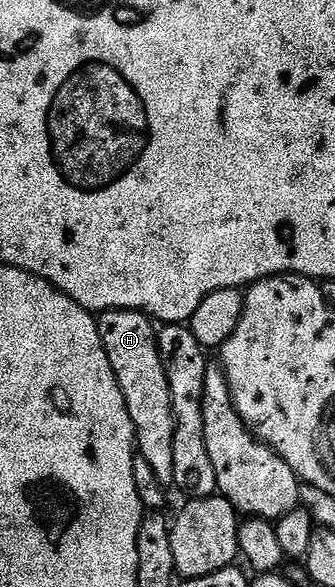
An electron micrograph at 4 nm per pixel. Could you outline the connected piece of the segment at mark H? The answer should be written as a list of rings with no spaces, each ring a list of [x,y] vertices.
[[[105,309],[99,314],[98,324],[102,335],[102,347],[106,347],[110,367],[114,367],[118,387],[122,387],[122,395],[126,399],[126,411],[130,411],[130,423],[134,423],[138,455],[146,459],[146,463],[150,463],[150,468],[153,469],[161,485],[171,486],[174,475],[174,411],[172,410],[170,383],[162,367],[162,355],[158,355],[157,326],[151,317],[139,313],[137,309]]]

